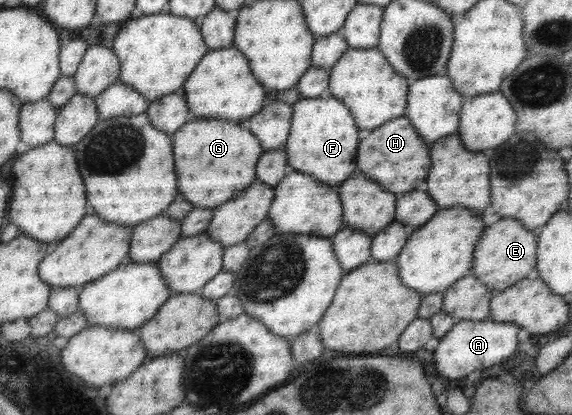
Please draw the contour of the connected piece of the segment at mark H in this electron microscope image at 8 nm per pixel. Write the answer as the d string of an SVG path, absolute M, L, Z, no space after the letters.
M401 115L361 135L356 163L359 166L357 172L367 174L367 178L379 183L382 190L401 196L409 190L415 190L417 182L426 179L432 165L430 145L416 133L411 122Z

